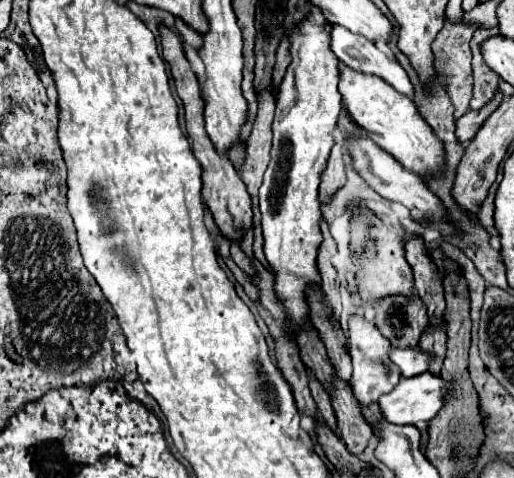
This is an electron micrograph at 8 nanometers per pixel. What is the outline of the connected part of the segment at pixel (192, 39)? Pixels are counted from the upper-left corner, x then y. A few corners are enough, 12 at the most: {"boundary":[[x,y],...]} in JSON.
{"boundary":[[177,20],[187,46],[199,50],[203,44],[201,34],[191,30],[183,20]]}

